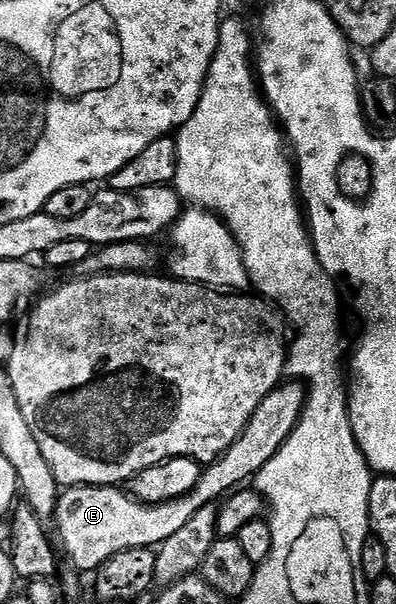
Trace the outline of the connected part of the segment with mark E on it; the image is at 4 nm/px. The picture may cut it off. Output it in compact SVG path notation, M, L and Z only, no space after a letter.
M288 379L277 385L274 391L270 391L270 395L266 395L266 399L262 399L262 403L258 403L258 411L250 415L250 423L246 423L242 435L234 439L232 446L219 459L203 466L198 483L189 493L173 501L149 505L147 501L140 501L133 497L131 492L114 485L73 485L65 488L61 492L60 502L56 505L54 514L56 529L60 532L61 542L59 541L59 544L62 549L62 544L64 544L69 559L74 561L78 568L89 569L89 571L99 569L102 563L106 563L106 559L110 559L110 555L118 555L118 551L130 551L130 547L151 549L160 546L170 535L181 530L202 507L215 504L219 499L241 488L245 483L251 482L256 474L262 471L262 467L266 467L266 463L270 463L270 459L278 455L282 443L290 439L294 427L298 427L304 404L307 402L307 388L299 380Z

